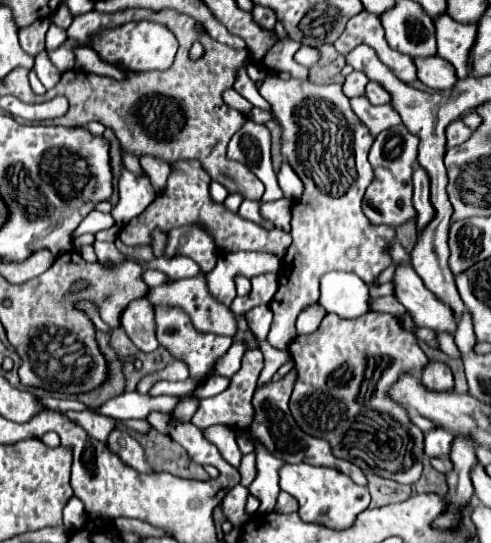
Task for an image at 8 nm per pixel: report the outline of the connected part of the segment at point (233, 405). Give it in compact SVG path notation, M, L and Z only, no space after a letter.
M249 349L243 357L243 365L241 371L237 371L237 375L231 377L229 387L222 393L209 397L209 399L201 399L199 407L191 419L193 425L197 425L199 429L211 427L211 425L227 425L233 427L237 431L249 431L251 423L253 423L253 393L255 393L255 385L257 385L257 377L263 369L263 355L259 349Z

